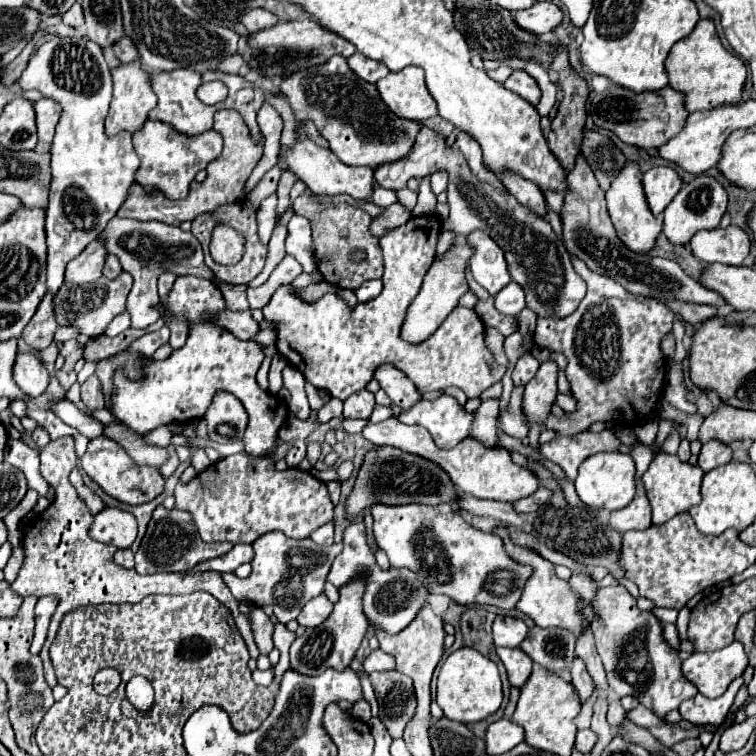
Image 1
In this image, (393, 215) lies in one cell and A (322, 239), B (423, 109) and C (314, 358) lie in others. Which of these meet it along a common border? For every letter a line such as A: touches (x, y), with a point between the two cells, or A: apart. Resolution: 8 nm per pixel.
A: touches (371, 232)
B: apart
C: touches (393, 228)

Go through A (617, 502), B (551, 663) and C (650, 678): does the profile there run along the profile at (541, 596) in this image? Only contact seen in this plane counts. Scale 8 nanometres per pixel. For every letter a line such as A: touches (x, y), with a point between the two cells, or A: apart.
A: apart
B: touches (558, 626)
C: touches (593, 612)

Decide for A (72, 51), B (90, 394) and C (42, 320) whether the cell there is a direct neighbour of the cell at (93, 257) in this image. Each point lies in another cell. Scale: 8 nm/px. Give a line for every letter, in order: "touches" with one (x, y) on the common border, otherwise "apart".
A: touches (74, 257)
B: apart
C: apart

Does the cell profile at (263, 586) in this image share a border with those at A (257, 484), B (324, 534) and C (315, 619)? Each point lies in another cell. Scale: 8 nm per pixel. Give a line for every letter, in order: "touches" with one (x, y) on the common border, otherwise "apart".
A: touches (283, 533)
B: touches (320, 544)
C: touches (307, 602)

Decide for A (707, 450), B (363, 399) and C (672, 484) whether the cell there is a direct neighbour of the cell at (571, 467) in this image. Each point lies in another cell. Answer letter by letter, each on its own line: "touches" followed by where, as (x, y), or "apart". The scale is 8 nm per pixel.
A: apart
B: apart
C: apart

